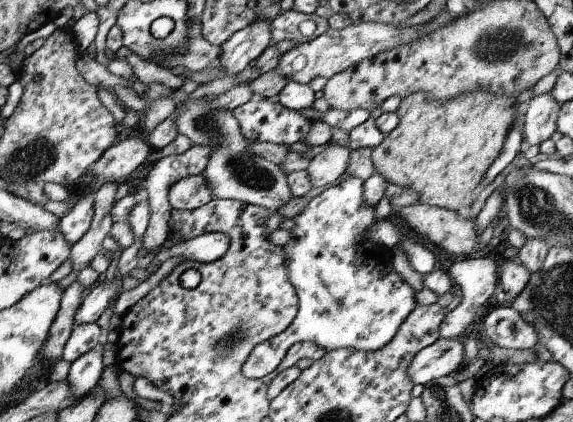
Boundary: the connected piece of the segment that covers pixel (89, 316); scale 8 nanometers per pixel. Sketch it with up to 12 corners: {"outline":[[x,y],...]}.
{"outline":[[112,280],[96,285],[74,315],[74,327],[96,322],[122,288]]}

